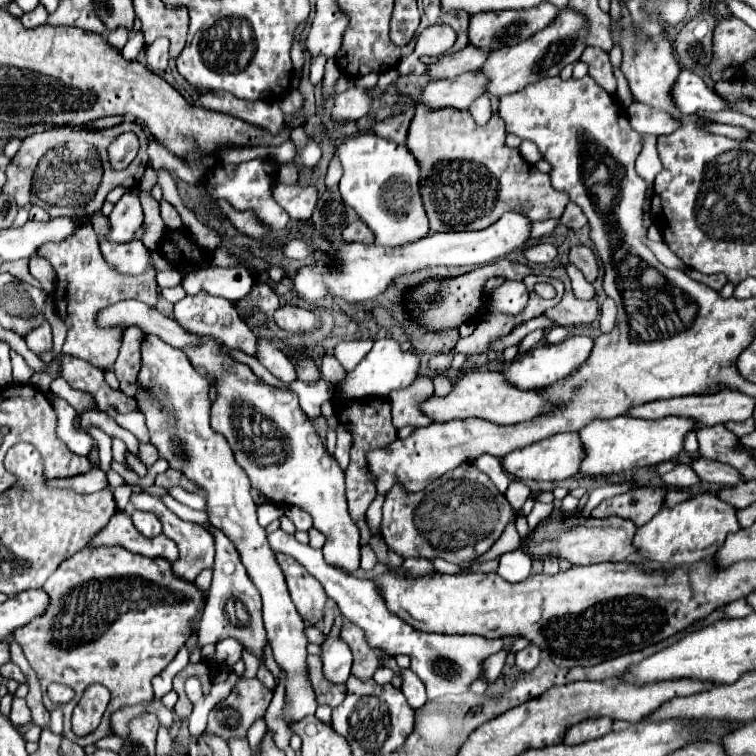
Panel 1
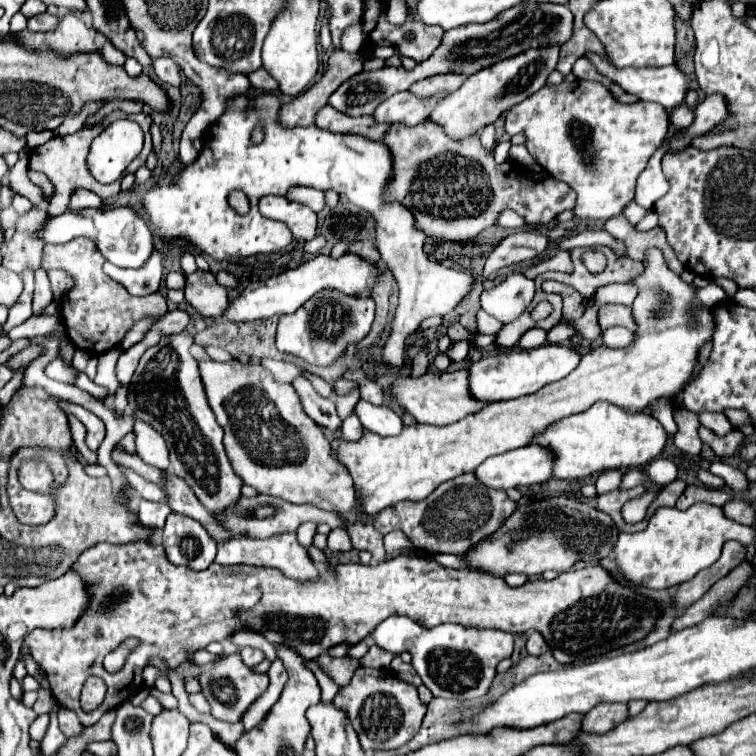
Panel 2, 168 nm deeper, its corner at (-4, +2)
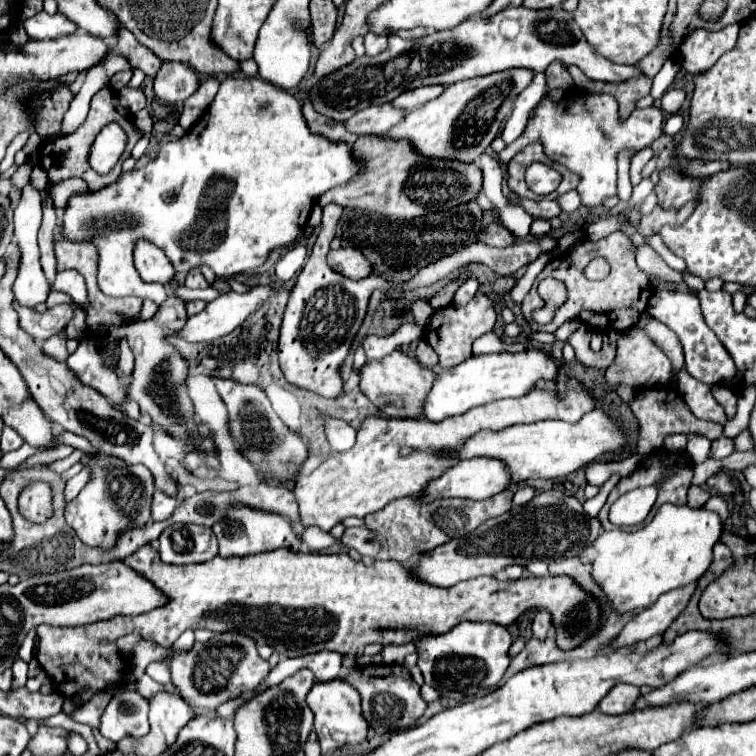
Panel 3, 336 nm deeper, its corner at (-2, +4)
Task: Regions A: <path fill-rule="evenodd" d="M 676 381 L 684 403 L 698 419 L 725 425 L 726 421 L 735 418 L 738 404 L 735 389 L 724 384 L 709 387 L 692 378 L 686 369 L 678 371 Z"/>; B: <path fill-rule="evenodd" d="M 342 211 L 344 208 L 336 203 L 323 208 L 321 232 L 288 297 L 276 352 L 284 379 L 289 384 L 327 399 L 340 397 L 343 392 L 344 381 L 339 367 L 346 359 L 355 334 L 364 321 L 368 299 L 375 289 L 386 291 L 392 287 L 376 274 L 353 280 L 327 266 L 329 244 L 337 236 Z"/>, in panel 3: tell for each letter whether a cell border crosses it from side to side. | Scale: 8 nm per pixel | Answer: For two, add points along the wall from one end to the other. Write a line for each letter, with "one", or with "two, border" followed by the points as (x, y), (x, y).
A: two, border (711, 387), (710, 392), (712, 396), (728, 419)
B: one

